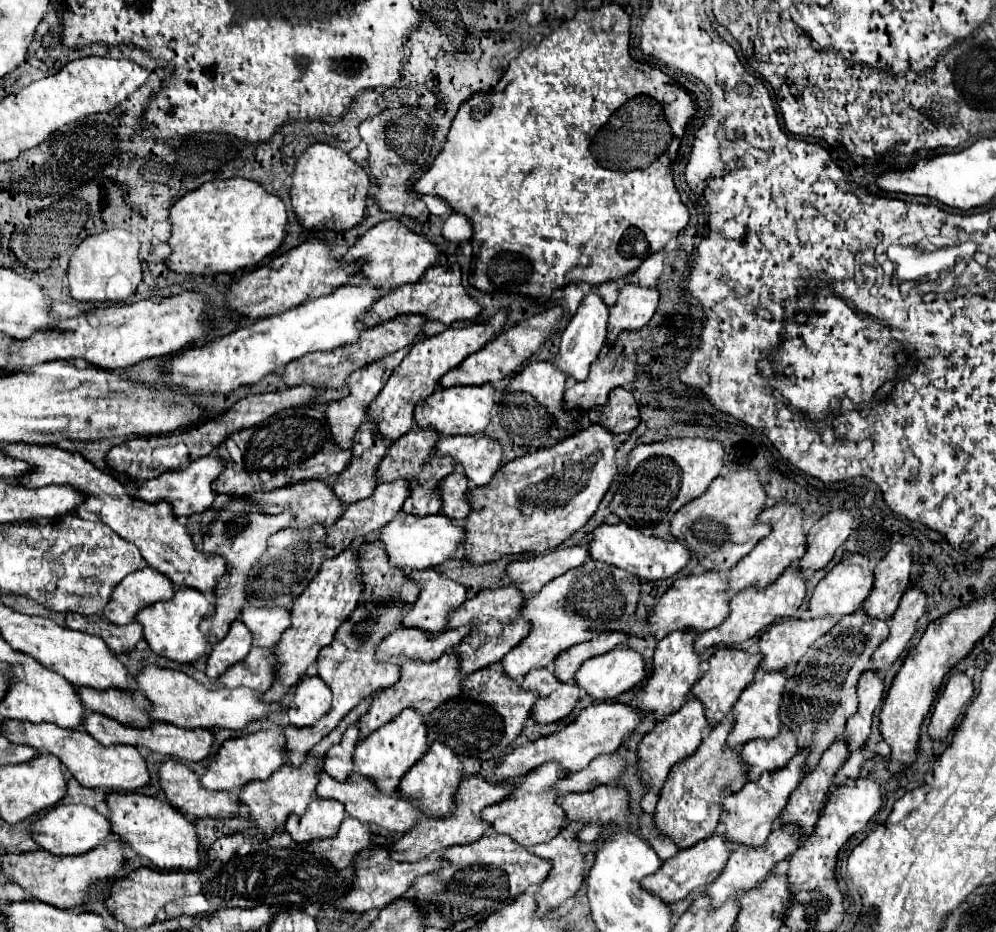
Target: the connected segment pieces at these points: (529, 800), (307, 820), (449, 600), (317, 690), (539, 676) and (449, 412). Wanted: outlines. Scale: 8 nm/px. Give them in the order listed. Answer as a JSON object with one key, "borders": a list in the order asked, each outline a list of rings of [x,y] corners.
{"borders":[[[[546,762],[538,768],[534,768],[528,776],[524,776],[520,790],[516,794],[512,794],[512,798],[498,802],[496,806],[488,806],[488,810],[484,810],[484,818],[488,818],[488,822],[492,822],[492,828],[500,834],[508,834],[510,838],[514,838],[516,842],[532,848],[540,842],[548,842],[550,838],[554,838],[564,822],[564,810],[558,808],[556,798],[556,782],[562,780],[566,776],[566,772],[556,764],[556,762]]],[[[312,798],[308,810],[302,816],[290,814],[286,820],[286,830],[296,838],[298,842],[310,842],[316,838],[330,838],[336,834],[336,826],[344,820],[346,810],[340,806],[340,802],[332,798]]],[[[434,568],[410,570],[410,578],[418,582],[420,596],[404,616],[404,626],[424,628],[428,632],[444,630],[450,614],[466,602],[466,586]]],[[[306,674],[292,700],[292,710],[288,710],[290,724],[294,728],[308,728],[326,716],[332,708],[332,692],[324,680],[316,674]]],[[[552,668],[530,670],[522,678],[522,686],[528,690],[536,690],[540,694],[532,718],[542,724],[566,718],[580,700],[580,686],[572,682],[560,682],[554,676]]],[[[492,384],[440,388],[416,404],[416,424],[420,428],[434,428],[440,434],[468,434],[468,436],[482,434],[490,424],[492,410],[498,406],[494,394],[496,388]]]]}

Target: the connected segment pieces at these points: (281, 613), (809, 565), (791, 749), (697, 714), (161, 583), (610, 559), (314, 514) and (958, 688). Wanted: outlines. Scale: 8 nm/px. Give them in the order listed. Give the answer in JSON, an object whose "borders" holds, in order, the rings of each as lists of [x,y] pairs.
{"borders":[[[[246,606],[240,618],[250,628],[254,646],[272,648],[274,644],[278,644],[280,636],[288,630],[292,614],[284,606],[262,606],[262,608]]],[[[832,510],[822,516],[808,532],[808,550],[800,560],[800,570],[820,570],[836,554],[836,550],[848,540],[852,532],[854,516],[850,510]]],[[[790,730],[780,732],[770,740],[750,740],[742,746],[742,758],[750,764],[750,780],[760,778],[762,772],[784,768],[796,754],[796,736]]],[[[690,696],[688,702],[680,710],[672,712],[670,716],[666,716],[660,722],[656,722],[652,732],[644,734],[640,744],[638,744],[638,756],[640,756],[638,764],[640,764],[642,770],[646,770],[650,774],[650,786],[660,790],[664,780],[666,780],[666,776],[668,776],[668,772],[670,772],[670,768],[676,762],[680,762],[686,756],[690,756],[700,746],[700,742],[704,740],[704,736],[708,734],[710,728],[712,728],[712,724],[706,718],[706,708],[694,696]]],[[[146,566],[134,572],[132,576],[124,578],[116,586],[102,616],[116,624],[128,624],[146,606],[158,600],[170,600],[172,596],[174,596],[174,584],[170,582],[170,578]]],[[[602,524],[590,536],[590,556],[594,560],[622,568],[644,580],[664,580],[678,574],[690,562],[690,550],[678,540],[662,540],[656,536],[646,536],[638,528],[620,524]]],[[[322,480],[294,482],[294,484],[282,486],[282,488],[272,490],[272,492],[252,492],[252,494],[248,494],[248,498],[260,502],[262,510],[268,510],[268,514],[280,514],[280,512],[296,514],[296,518],[292,522],[294,528],[308,528],[312,524],[332,526],[332,522],[336,522],[340,518],[340,514],[344,514],[344,508],[346,508],[344,502],[332,490],[332,486],[328,482],[322,482]]],[[[956,670],[948,678],[934,712],[930,716],[928,734],[932,740],[946,740],[948,734],[956,728],[958,718],[962,718],[966,706],[970,704],[974,696],[974,684],[972,678],[968,678],[964,672]]]]}

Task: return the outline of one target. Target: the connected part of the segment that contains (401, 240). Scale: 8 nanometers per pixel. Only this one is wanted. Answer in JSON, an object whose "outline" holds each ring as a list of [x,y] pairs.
{"outline":[[[390,218],[374,228],[370,228],[344,256],[344,262],[354,262],[354,260],[364,260],[360,274],[364,274],[372,284],[384,286],[386,290],[398,288],[406,282],[416,282],[420,274],[424,274],[430,266],[436,264],[440,256],[440,250],[434,242],[430,242],[424,234],[418,234],[410,228],[406,228],[400,220]]]}

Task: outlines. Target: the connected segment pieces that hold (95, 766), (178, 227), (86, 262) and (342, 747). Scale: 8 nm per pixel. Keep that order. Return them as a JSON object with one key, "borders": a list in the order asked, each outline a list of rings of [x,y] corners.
{"borders":[[[[4,720],[4,734],[12,738],[16,744],[32,746],[40,754],[54,754],[62,764],[74,774],[74,778],[86,788],[110,788],[110,790],[138,790],[150,786],[150,770],[146,766],[144,756],[134,746],[102,746],[96,738],[82,730],[60,730],[60,726],[52,726],[50,722],[40,722],[32,726],[30,722],[8,722]]],[[[246,178],[214,180],[182,196],[170,210],[172,254],[168,268],[180,274],[232,274],[258,266],[286,238],[286,204],[262,184]]],[[[120,228],[88,236],[70,258],[70,294],[80,302],[126,302],[142,282],[142,262],[138,258],[140,246],[142,244],[136,234]]],[[[350,726],[344,736],[342,742],[338,746],[332,746],[326,752],[326,760],[324,760],[324,772],[328,772],[332,778],[336,778],[338,782],[346,782],[352,774],[354,762],[352,762],[352,754],[356,748],[356,742],[360,738],[360,730],[358,726]]]]}

